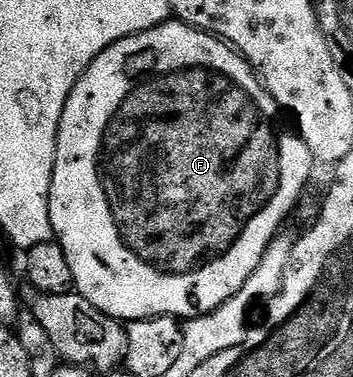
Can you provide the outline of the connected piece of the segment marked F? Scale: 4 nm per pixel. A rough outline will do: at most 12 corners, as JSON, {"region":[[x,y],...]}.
{"region":[[167,21],[60,117],[50,220],[119,321],[210,315],[316,167]]}

